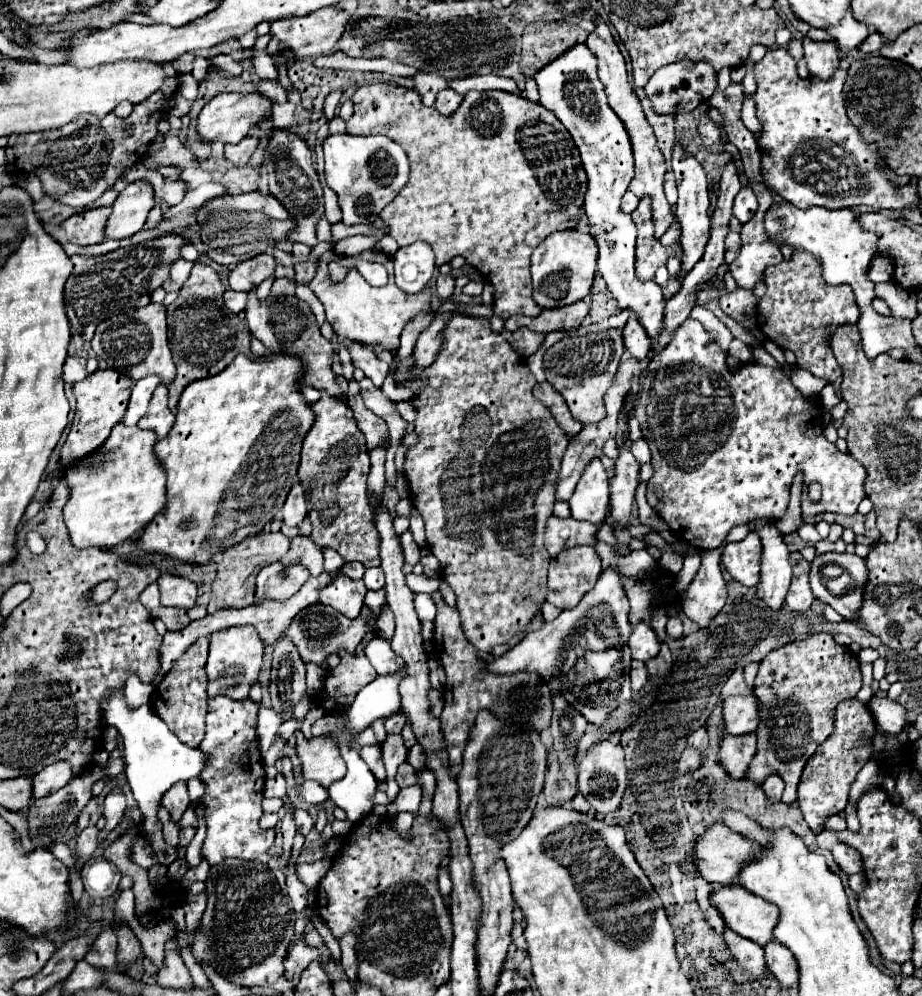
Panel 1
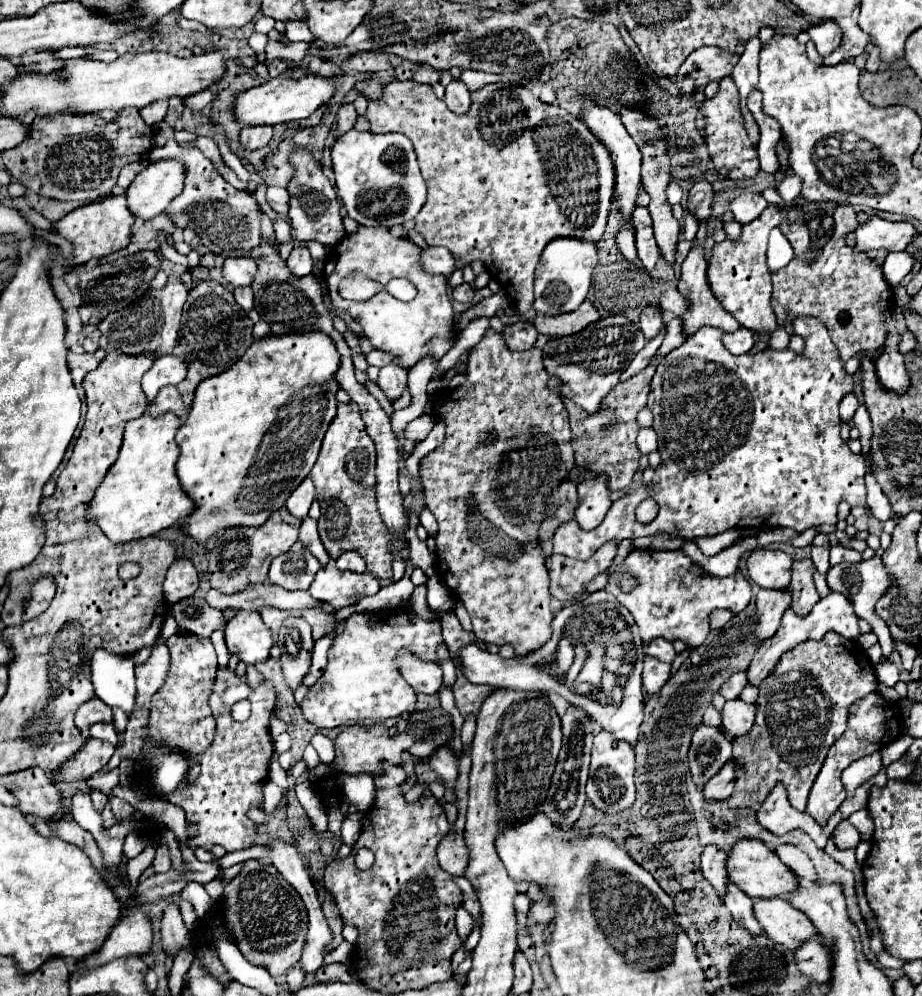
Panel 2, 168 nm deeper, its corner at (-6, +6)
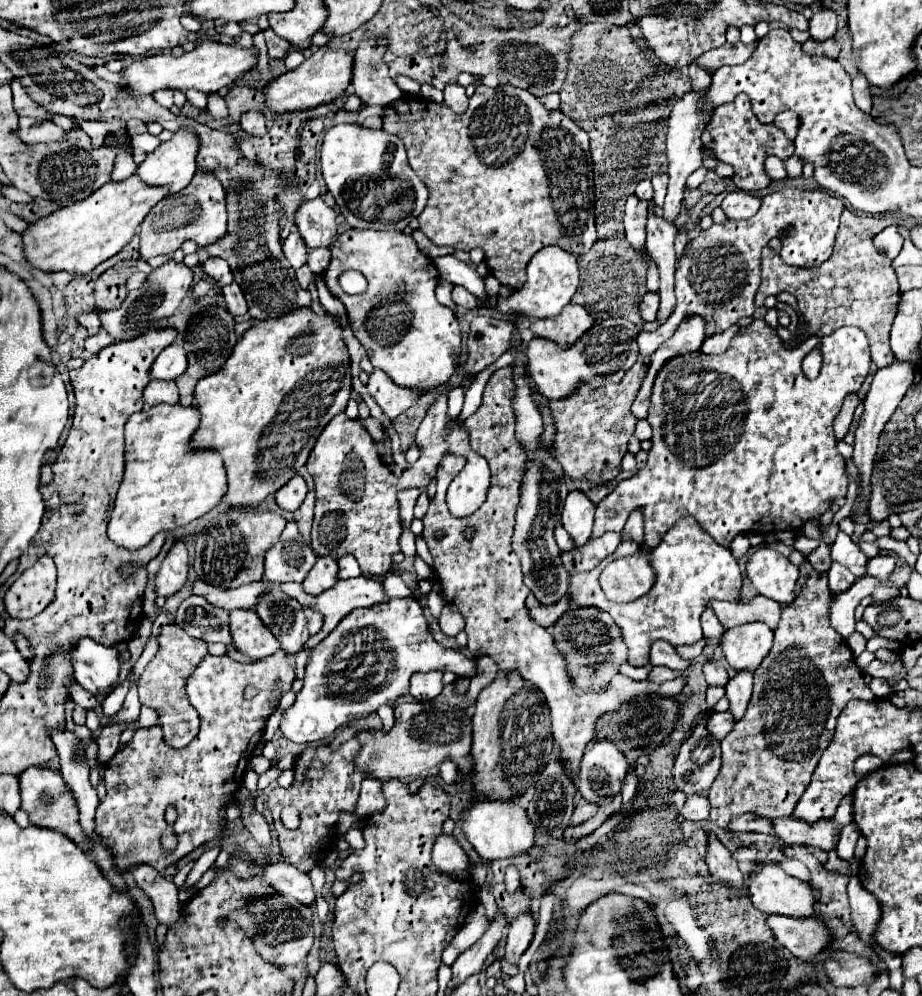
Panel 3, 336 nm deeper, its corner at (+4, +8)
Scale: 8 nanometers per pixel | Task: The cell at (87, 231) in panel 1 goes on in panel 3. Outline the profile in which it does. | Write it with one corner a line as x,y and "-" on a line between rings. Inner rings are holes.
136,175
120,181
120,183
106,183
94,195
86,197
84,201
70,203
48,217
38,219
36,223
28,225
22,233
24,255
26,261
40,269
40,271
68,271
68,273
88,273
102,261
116,255
130,239
136,235
138,225
148,215
150,207
164,199
170,189
154,187
138,181

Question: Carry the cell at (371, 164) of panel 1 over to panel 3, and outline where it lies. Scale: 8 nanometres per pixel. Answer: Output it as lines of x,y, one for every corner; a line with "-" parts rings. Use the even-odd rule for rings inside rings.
358,123
336,125
324,135
320,163
328,191
354,229
404,231
426,207
428,187
410,167
406,149
396,135

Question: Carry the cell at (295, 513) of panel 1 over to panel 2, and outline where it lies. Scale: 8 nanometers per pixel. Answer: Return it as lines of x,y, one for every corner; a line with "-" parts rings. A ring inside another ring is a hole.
304,479
304,481
292,491
292,495
288,497
286,507
288,507
288,511
290,511
294,517
304,519
304,517
308,515
308,509
310,509
310,505
312,505
312,501
314,501
314,483
312,483
310,479

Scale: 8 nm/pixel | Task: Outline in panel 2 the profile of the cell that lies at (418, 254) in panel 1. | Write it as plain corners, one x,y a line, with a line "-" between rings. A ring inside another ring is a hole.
424,247
420,251
420,267
426,269
426,273
440,273
440,275
452,275
456,269
454,257
448,253
448,249
442,247

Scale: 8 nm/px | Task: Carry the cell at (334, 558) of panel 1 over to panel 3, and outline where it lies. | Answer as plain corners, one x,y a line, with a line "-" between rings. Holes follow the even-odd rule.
344,555
338,559
338,579
352,579
360,575
360,567
358,561
352,555

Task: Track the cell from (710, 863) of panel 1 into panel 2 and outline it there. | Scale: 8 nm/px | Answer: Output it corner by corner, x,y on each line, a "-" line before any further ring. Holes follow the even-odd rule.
744,839
736,841
728,851
728,879
740,887
750,897
786,897
792,889
796,889
796,875
770,851
762,841

